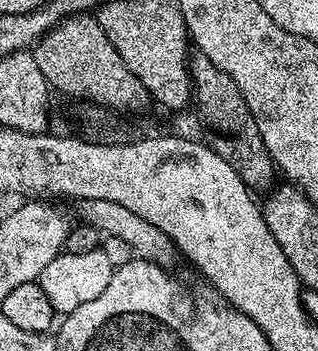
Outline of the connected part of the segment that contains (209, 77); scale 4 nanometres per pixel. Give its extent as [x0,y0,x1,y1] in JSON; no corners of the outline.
[189,51,275,194]

